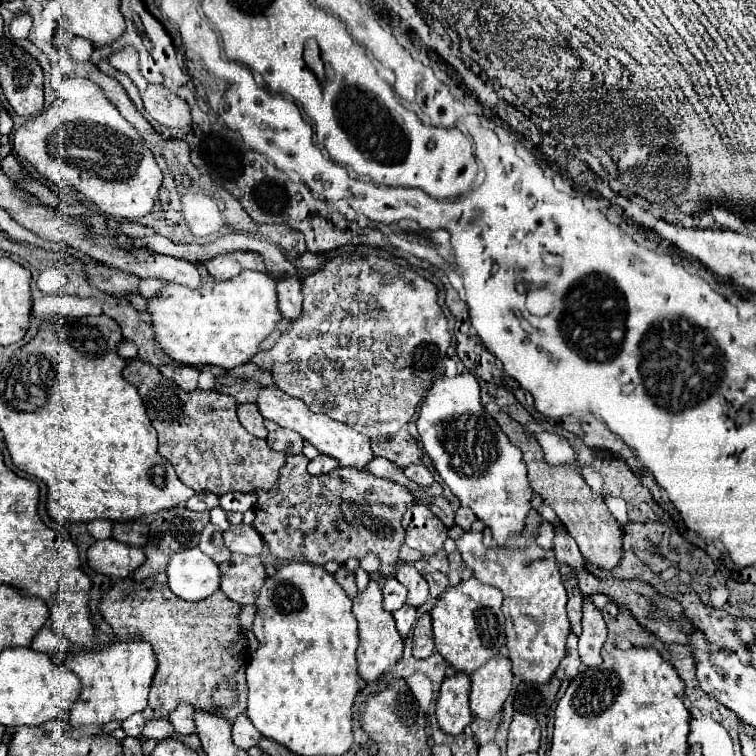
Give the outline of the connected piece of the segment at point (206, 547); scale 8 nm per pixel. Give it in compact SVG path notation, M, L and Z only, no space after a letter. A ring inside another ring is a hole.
M208 523L200 535L200 543L198 547L208 555L212 557L216 563L224 563L228 557L230 557L230 549L224 545L224 539L222 539L222 531Z

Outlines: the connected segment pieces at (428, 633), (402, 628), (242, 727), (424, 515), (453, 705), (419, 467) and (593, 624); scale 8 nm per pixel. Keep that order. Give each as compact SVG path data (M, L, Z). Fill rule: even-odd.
M424 613L414 625L414 657L424 659L434 653L434 637L432 637L432 619L430 613Z
M404 605L394 613L394 619L396 619L396 627L398 627L400 635L406 637L410 633L414 621L416 621L416 609L410 605Z
M240 715L236 719L236 723L232 725L232 739L234 739L234 743L240 749L248 751L250 747L258 745L258 741L262 739L262 735L260 735L260 731L252 725L252 721L246 715Z
M412 505L404 513L402 525L406 529L406 545L426 557L436 555L448 539L448 529L426 505Z
M452 673L442 681L436 701L436 719L444 733L460 735L464 727L472 723L468 693L470 693L470 677L464 673Z
M422 463L410 465L408 469L404 469L404 475L406 475L410 481L414 481L414 483L418 483L418 485L422 485L422 487L430 487L430 485L434 483L432 473L430 473L428 467L422 465Z
M584 597L582 609L584 617L582 617L582 635L578 639L578 653L586 667L596 667L602 661L600 649L606 641L606 623L590 597Z

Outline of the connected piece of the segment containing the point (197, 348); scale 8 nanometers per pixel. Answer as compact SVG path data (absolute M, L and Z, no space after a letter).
M198 263L200 275L206 281L200 289L190 289L178 283L164 283L162 289L146 299L154 341L174 361L182 365L220 365L234 369L250 361L258 353L258 345L270 335L282 319L276 301L276 281L268 273L244 269L230 281L216 281Z

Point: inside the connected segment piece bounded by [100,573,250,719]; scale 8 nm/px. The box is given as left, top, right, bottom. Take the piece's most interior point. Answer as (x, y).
(191, 641)

